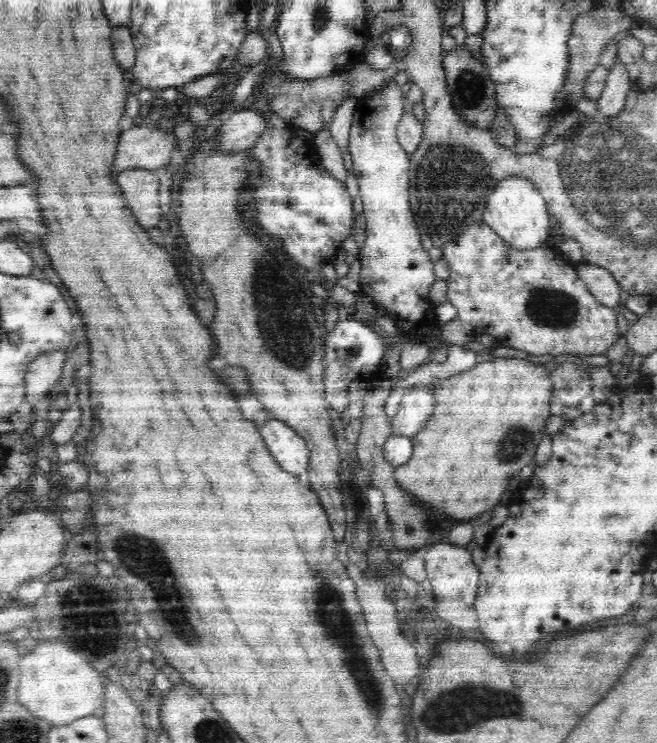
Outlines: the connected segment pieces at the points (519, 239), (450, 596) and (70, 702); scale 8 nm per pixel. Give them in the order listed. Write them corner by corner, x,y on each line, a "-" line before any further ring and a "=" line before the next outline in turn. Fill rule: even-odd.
510,176
498,182
486,202
483,222
490,226
508,246
516,250
540,248
546,243
552,229
545,198
533,182
521,176
=
432,544
424,549
425,571
427,579
432,584
434,596
438,601
438,614
448,618
449,624
460,622
461,630
470,630
478,627
478,617
474,602
476,601
479,585
479,567
472,561
471,552
466,547
444,544
-
448,610
456,610
456,614
450,614
=
40,642
34,650
22,656
19,670
18,702
34,716
52,725
70,724
95,714
104,704
105,685
100,671
86,662
81,651
70,648
65,642

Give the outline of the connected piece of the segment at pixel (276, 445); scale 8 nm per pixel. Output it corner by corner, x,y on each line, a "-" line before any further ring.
268,420
260,428
268,450
274,454
274,460
286,473
296,477
309,472
309,448
306,441
281,420

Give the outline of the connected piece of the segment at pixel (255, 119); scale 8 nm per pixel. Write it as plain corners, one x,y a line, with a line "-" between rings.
247,105
237,110
229,111
225,116
226,120
224,120
220,130
218,130
219,138
216,140
218,147
220,147
222,151
236,153
241,150
252,148
256,140
260,138
267,128
265,118

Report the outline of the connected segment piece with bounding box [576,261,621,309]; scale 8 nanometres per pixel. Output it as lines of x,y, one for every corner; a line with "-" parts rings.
581,261
580,266
576,266
577,272
578,277
582,279
582,282
586,284
588,290
600,304
611,309
614,309
619,304
621,288
608,270

